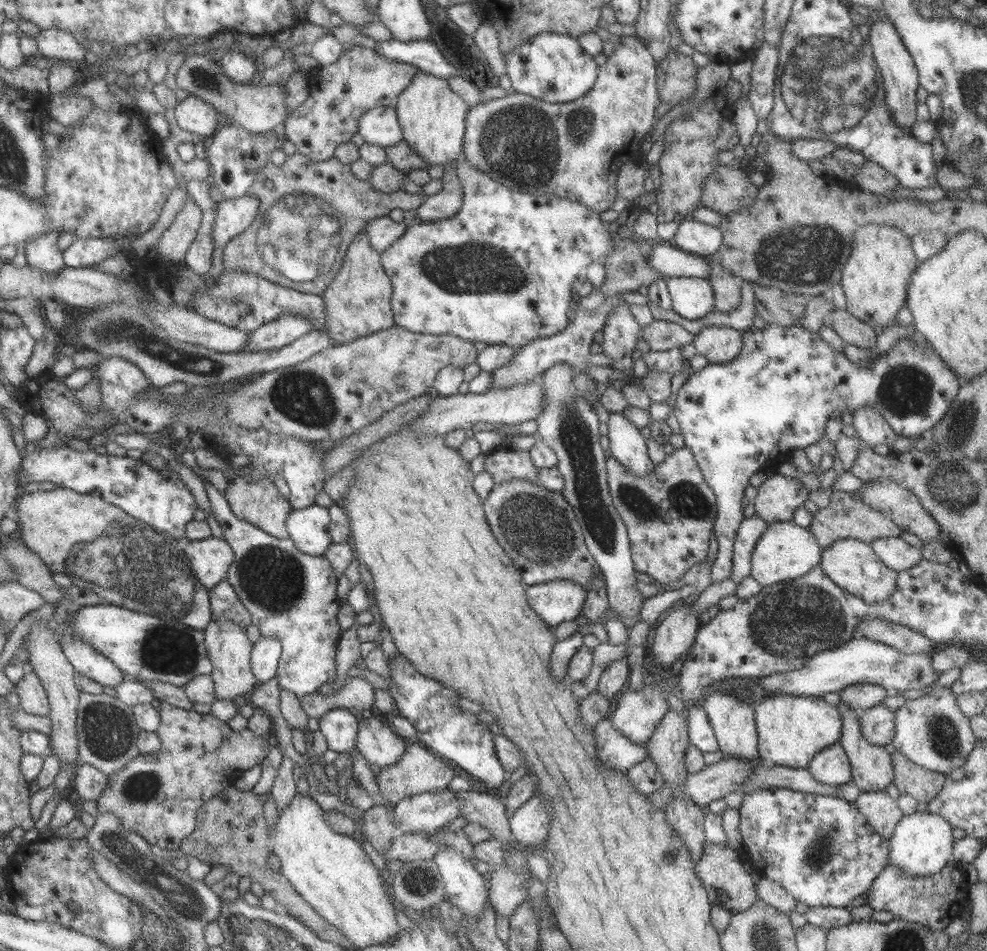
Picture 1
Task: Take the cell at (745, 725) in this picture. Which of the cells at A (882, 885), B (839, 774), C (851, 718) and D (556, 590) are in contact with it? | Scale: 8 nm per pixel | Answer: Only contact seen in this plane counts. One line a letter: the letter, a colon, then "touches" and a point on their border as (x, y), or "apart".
A: apart
B: apart
C: apart
D: apart

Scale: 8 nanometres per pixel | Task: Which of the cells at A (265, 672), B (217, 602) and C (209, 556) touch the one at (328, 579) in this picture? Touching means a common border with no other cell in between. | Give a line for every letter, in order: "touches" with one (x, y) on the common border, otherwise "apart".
A: touches (280, 650)
B: touches (238, 599)
C: touches (230, 549)

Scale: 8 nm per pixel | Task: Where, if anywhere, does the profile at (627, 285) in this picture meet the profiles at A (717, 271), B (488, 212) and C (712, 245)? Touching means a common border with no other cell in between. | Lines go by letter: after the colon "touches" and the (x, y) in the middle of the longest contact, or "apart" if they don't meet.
A: apart
B: touches (612, 252)
C: apart

